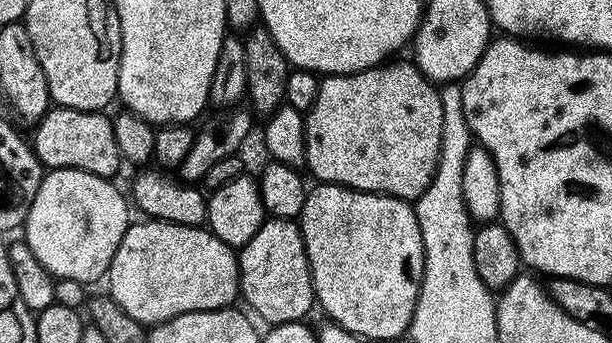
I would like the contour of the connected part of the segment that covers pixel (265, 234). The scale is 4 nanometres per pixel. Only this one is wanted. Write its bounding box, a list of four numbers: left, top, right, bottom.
[239,217,316,324]

